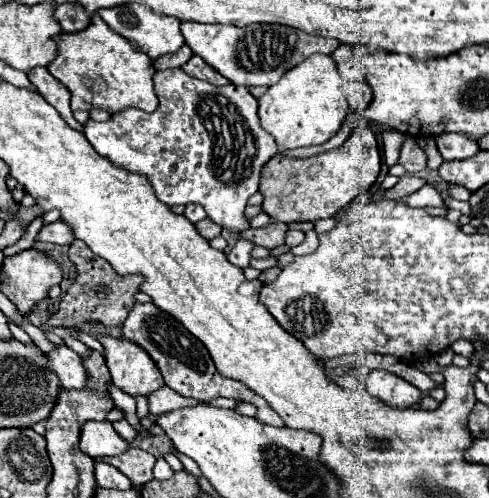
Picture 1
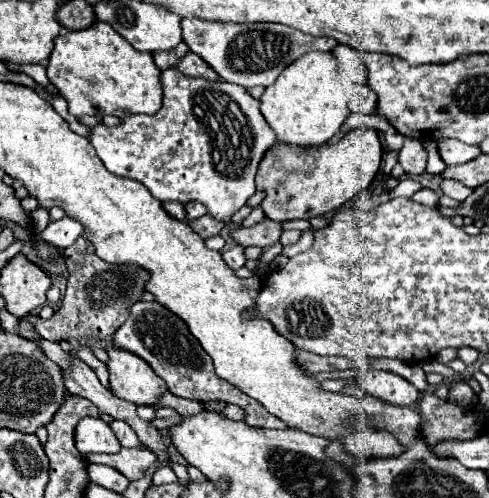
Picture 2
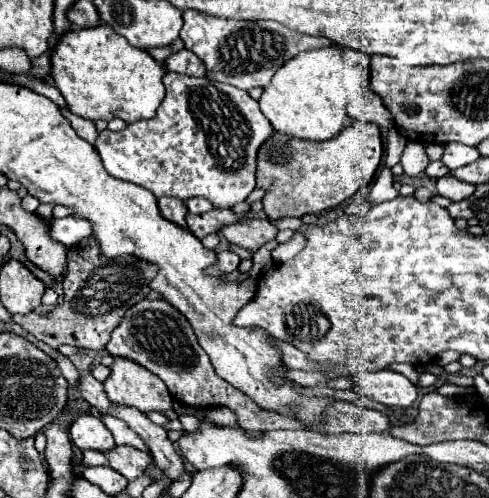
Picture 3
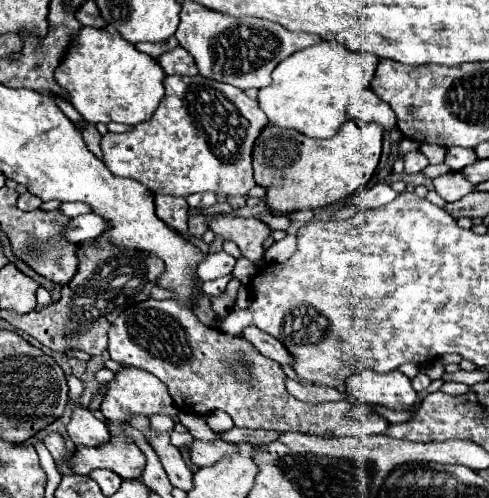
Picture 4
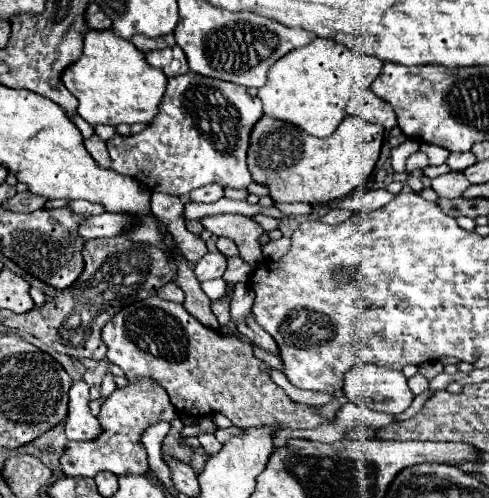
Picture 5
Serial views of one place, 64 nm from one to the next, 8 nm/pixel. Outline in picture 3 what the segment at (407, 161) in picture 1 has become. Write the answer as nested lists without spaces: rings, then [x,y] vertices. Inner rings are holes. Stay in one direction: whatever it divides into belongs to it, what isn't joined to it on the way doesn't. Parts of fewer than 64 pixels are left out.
[[[408,142],[406,148],[404,148],[404,154],[402,154],[402,168],[404,168],[404,174],[408,176],[418,176],[420,172],[424,172],[424,168],[428,166],[428,156],[424,152],[424,146],[422,144],[416,144],[416,142]]]

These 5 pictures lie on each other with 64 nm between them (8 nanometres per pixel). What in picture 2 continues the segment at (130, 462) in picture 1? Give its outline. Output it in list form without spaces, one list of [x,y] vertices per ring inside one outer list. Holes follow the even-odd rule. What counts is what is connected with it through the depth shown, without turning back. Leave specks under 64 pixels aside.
[[[122,448],[116,454],[88,454],[88,462],[106,464],[122,472],[128,480],[138,480],[154,464],[154,454],[146,448]]]

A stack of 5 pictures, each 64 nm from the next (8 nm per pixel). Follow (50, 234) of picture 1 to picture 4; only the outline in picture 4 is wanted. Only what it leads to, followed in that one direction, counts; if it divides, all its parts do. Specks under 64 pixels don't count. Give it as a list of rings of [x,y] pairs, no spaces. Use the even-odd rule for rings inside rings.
[[[86,214],[86,216],[78,216],[72,218],[68,222],[68,226],[64,228],[64,236],[76,244],[84,242],[84,240],[94,240],[98,236],[102,236],[108,228],[108,222],[104,222],[102,216],[98,214]]]

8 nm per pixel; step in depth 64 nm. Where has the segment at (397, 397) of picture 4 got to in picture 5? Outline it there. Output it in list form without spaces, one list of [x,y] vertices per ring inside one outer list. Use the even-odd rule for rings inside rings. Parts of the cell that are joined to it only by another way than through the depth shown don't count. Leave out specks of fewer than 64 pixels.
[[[358,364],[358,366],[350,368],[344,374],[344,388],[342,390],[344,390],[348,402],[362,406],[362,408],[376,410],[376,412],[388,412],[388,414],[404,412],[414,400],[414,394],[410,392],[402,372],[390,370],[384,366],[376,366],[376,364]]]

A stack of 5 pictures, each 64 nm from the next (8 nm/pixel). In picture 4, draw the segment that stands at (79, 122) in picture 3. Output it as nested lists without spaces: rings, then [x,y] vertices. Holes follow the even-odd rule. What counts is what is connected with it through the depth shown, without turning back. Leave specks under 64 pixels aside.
[[[86,124],[86,128],[82,128],[82,136],[84,136],[84,142],[88,146],[88,150],[92,150],[92,154],[96,154],[100,160],[102,160],[102,150],[100,150],[100,132],[96,130],[96,126],[92,124]]]

